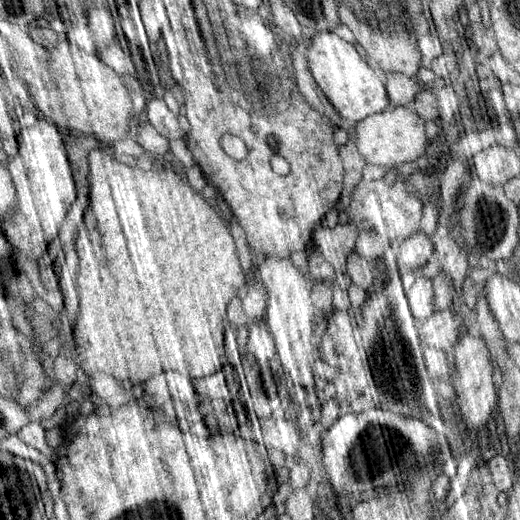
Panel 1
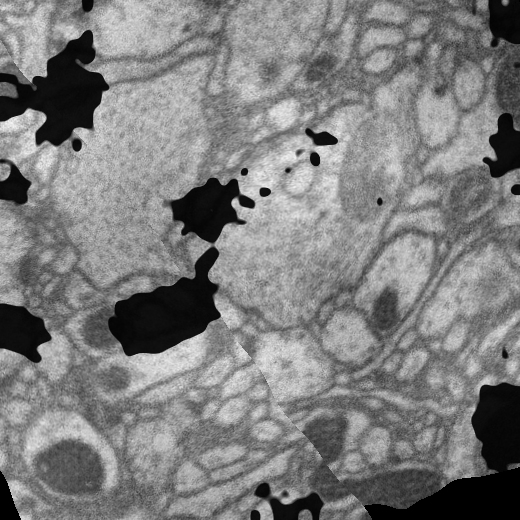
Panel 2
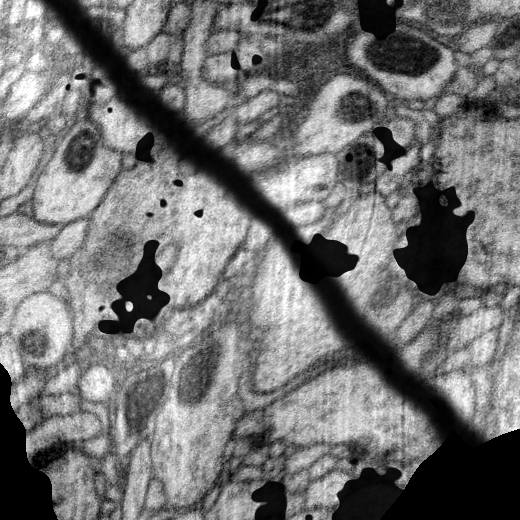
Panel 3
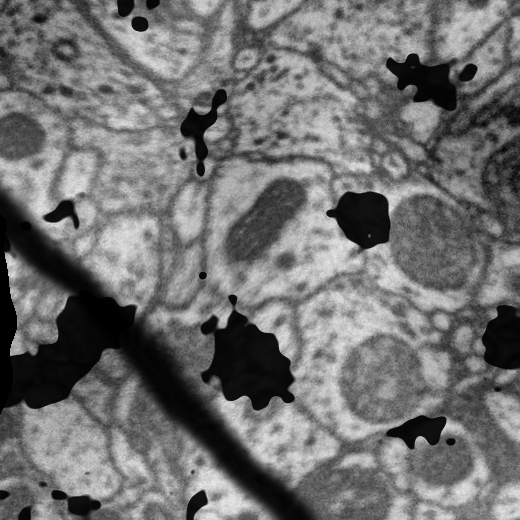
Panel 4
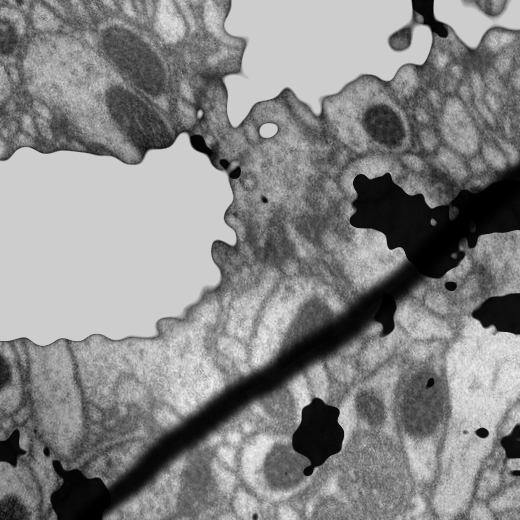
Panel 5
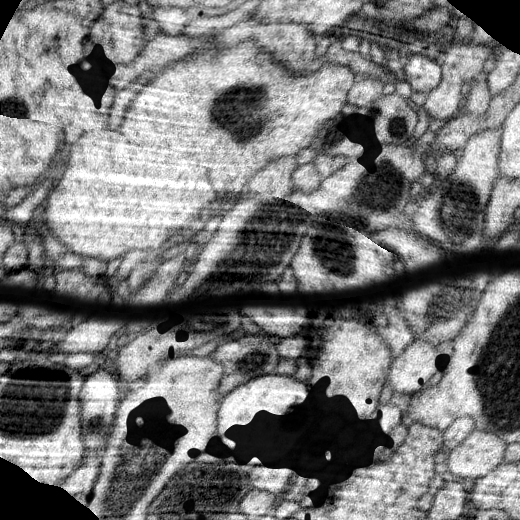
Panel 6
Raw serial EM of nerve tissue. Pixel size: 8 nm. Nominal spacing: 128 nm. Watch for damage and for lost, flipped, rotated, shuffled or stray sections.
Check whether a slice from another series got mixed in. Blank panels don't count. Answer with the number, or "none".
4

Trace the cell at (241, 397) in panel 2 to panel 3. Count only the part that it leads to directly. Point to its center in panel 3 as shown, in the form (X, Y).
(205, 102)

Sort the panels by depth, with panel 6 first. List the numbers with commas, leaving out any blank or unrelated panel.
6, 5, 3, 2, 1

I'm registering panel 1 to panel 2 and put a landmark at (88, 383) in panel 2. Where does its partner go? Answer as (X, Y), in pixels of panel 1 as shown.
(300, 409)

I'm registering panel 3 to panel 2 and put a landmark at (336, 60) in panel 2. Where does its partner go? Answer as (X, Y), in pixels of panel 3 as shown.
(143, 388)

